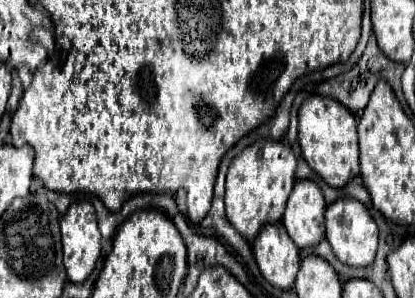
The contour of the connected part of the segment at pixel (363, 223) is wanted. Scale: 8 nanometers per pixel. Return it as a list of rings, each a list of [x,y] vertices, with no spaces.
[[[341,197],[335,203],[331,203],[327,207],[327,215],[325,215],[325,229],[327,229],[325,237],[329,239],[329,243],[341,263],[353,265],[353,267],[367,267],[373,263],[375,253],[377,253],[379,229],[377,229],[375,219],[369,215],[369,211],[363,203],[359,203],[353,197]]]

